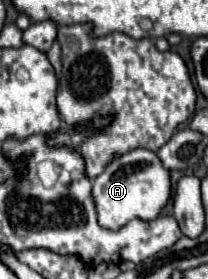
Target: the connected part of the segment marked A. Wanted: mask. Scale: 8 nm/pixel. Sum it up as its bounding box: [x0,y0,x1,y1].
[93,148,171,230]

